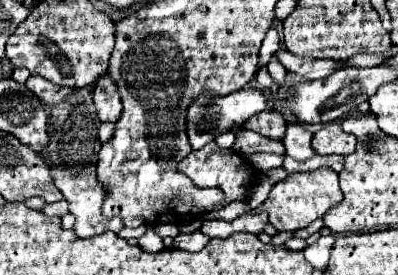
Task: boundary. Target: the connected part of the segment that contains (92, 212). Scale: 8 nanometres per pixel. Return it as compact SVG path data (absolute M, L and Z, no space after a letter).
M86 167L74 173L54 169L50 171L50 175L56 187L62 191L66 201L70 203L70 213L76 217L74 233L78 237L86 239L102 231L118 233L120 229L124 229L124 223L120 217L108 219L100 213L102 185L98 185L94 167Z

